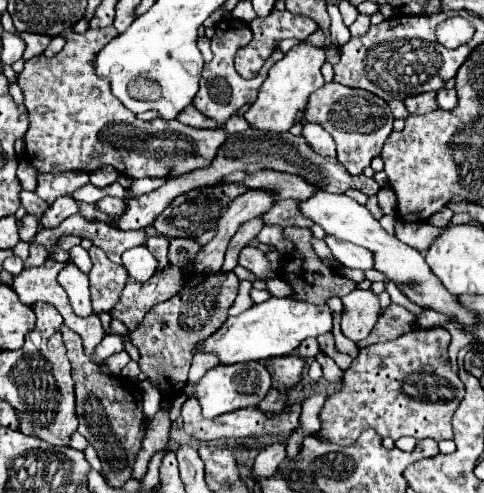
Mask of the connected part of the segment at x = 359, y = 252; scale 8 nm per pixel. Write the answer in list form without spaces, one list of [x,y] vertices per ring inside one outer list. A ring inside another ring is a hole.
[[[325,234],[323,240],[329,246],[333,258],[339,260],[343,266],[347,266],[347,268],[359,268],[359,270],[373,268],[373,256],[371,256],[369,250],[365,250],[361,246],[355,246],[351,242],[339,240],[335,236],[327,236],[327,234]]]

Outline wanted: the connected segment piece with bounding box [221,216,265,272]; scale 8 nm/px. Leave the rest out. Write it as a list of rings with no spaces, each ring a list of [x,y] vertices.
[[[257,216],[257,218],[253,218],[253,220],[247,220],[247,224],[243,224],[243,226],[237,230],[237,234],[231,238],[229,248],[227,248],[225,262],[223,262],[223,268],[221,268],[223,272],[231,272],[231,270],[237,266],[237,256],[239,256],[241,248],[245,248],[251,240],[255,240],[263,226],[265,226],[265,224],[263,224],[261,216]]]

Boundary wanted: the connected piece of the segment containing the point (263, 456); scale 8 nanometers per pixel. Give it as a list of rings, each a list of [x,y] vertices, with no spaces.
[[[269,444],[267,448],[263,448],[257,458],[255,458],[255,466],[253,466],[253,476],[271,476],[275,474],[277,466],[281,464],[281,460],[285,460],[285,446],[283,444]]]

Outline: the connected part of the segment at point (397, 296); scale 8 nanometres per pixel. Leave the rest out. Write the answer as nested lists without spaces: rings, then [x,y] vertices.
[[[393,282],[385,283],[385,290],[391,297],[393,303],[403,306],[405,309],[409,310],[415,315],[420,314],[423,308],[417,306],[417,304],[411,302],[398,288],[393,284]]]

